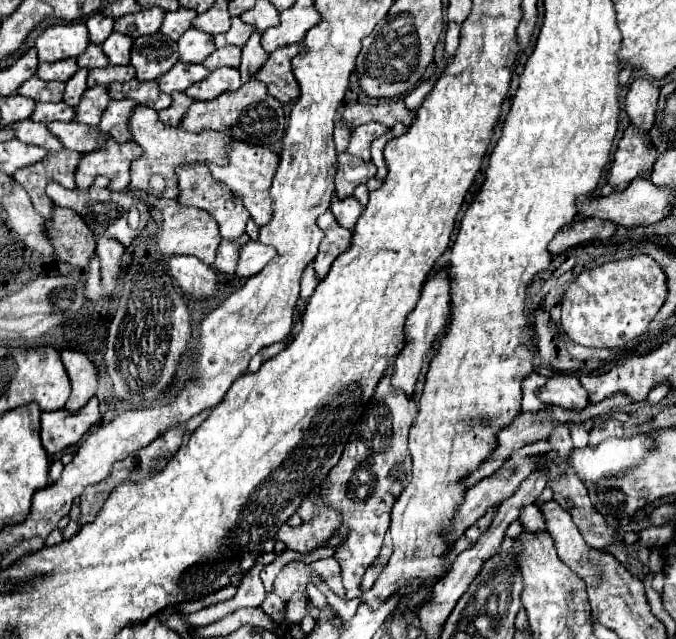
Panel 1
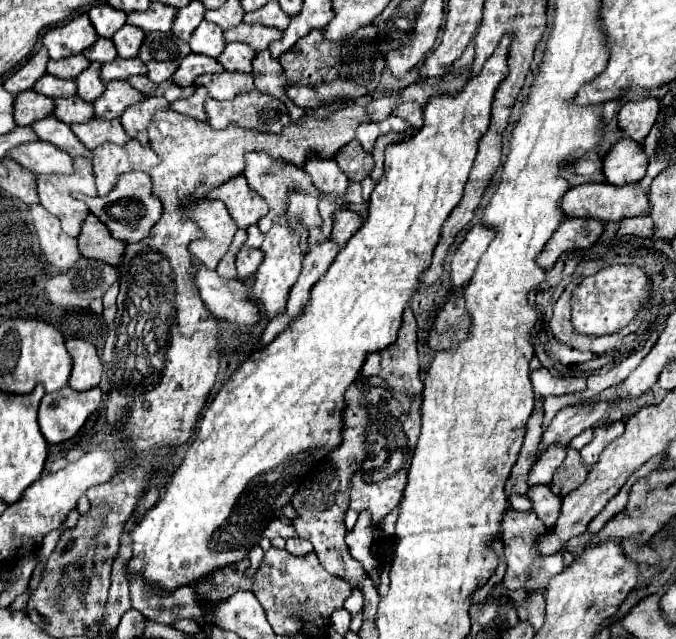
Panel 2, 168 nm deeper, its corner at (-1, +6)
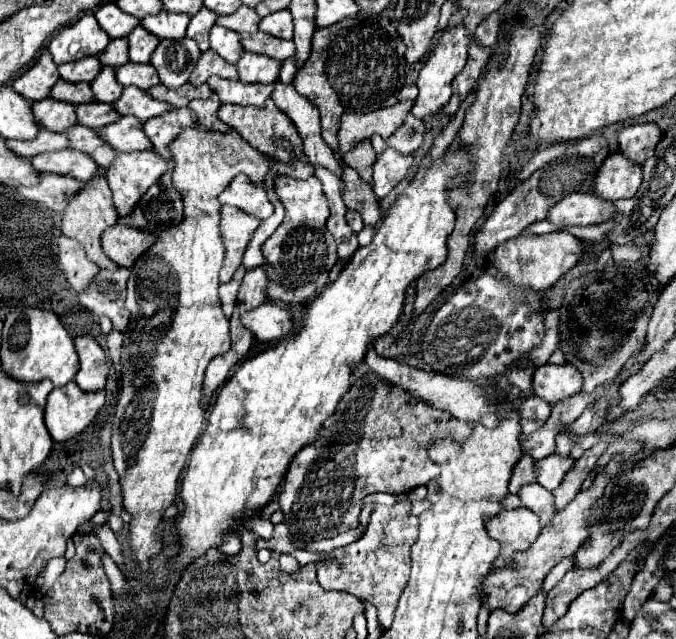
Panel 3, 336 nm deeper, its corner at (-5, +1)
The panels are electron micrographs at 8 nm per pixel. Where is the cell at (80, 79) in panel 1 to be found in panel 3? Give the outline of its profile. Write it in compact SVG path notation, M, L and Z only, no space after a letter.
M102 67L102 71L96 75L96 81L90 83L96 101L102 103L116 103L120 99L120 93L124 87L116 81L116 73L112 67Z

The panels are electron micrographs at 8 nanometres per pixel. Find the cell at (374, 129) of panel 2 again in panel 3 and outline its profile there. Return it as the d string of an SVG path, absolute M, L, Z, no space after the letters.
M410 113L408 119L404 121L404 125L398 127L388 139L382 139L380 135L376 135L376 137L370 137L370 141L372 141L374 151L376 151L378 155L384 153L384 151L390 149L390 147L396 149L398 153L408 155L408 153L414 153L414 151L422 145L424 131L426 131L424 121L412 117L412 113Z

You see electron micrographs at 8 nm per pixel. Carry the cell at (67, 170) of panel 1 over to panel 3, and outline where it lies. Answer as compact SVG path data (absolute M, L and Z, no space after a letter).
M94 175L90 183L86 183L86 187L68 203L68 209L64 211L64 219L62 219L62 233L70 239L76 239L84 245L88 259L92 259L100 269L116 269L118 265L108 259L108 255L104 255L102 251L102 231L116 225L118 221L118 211L116 205L112 201L112 193L108 187L108 181L102 175Z

